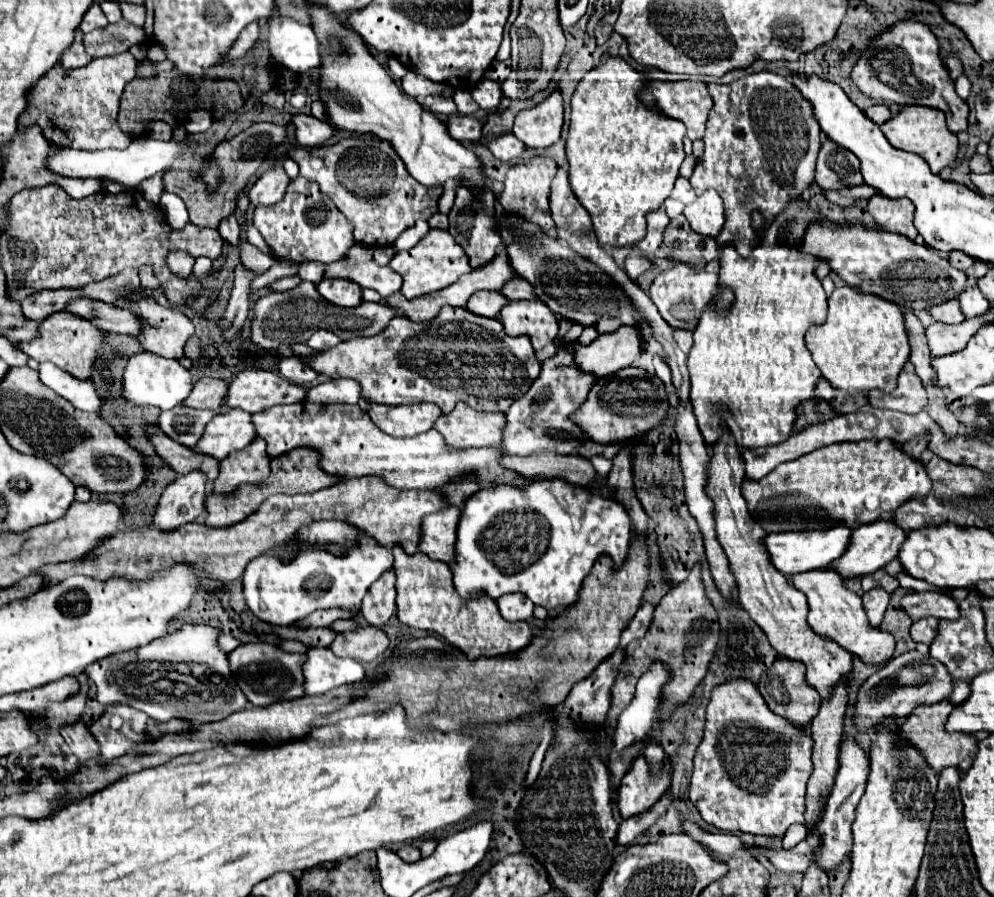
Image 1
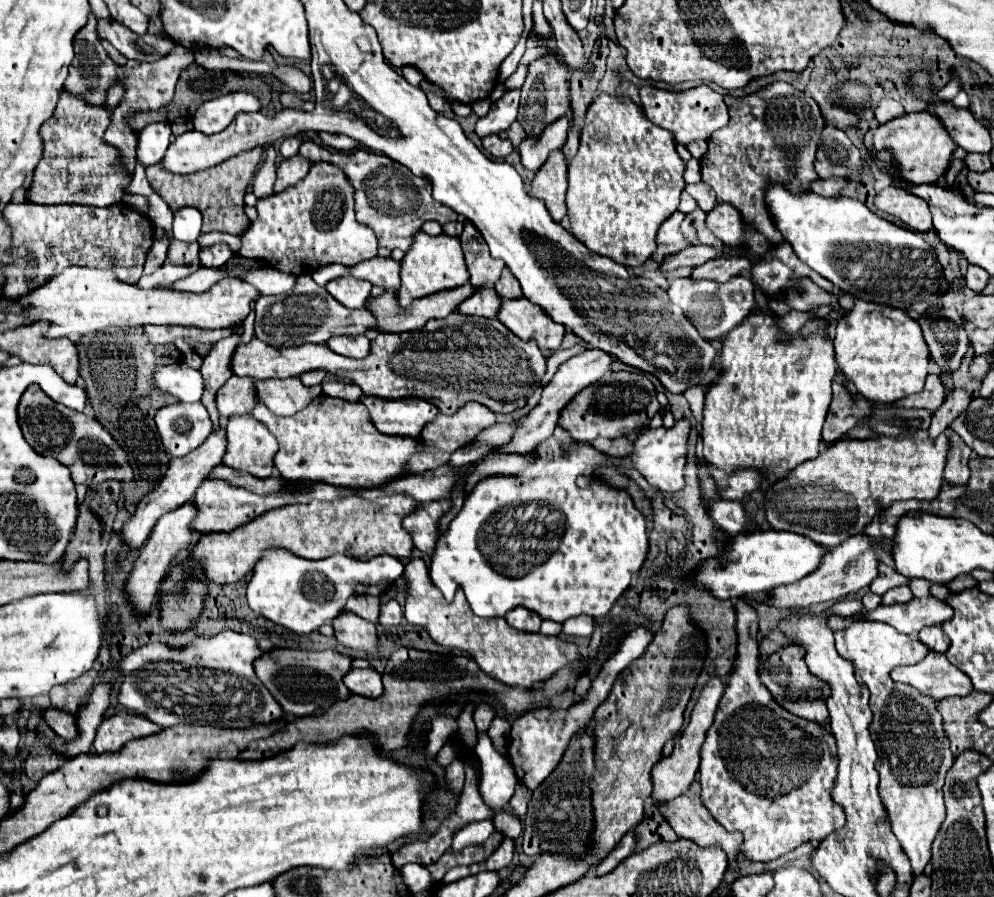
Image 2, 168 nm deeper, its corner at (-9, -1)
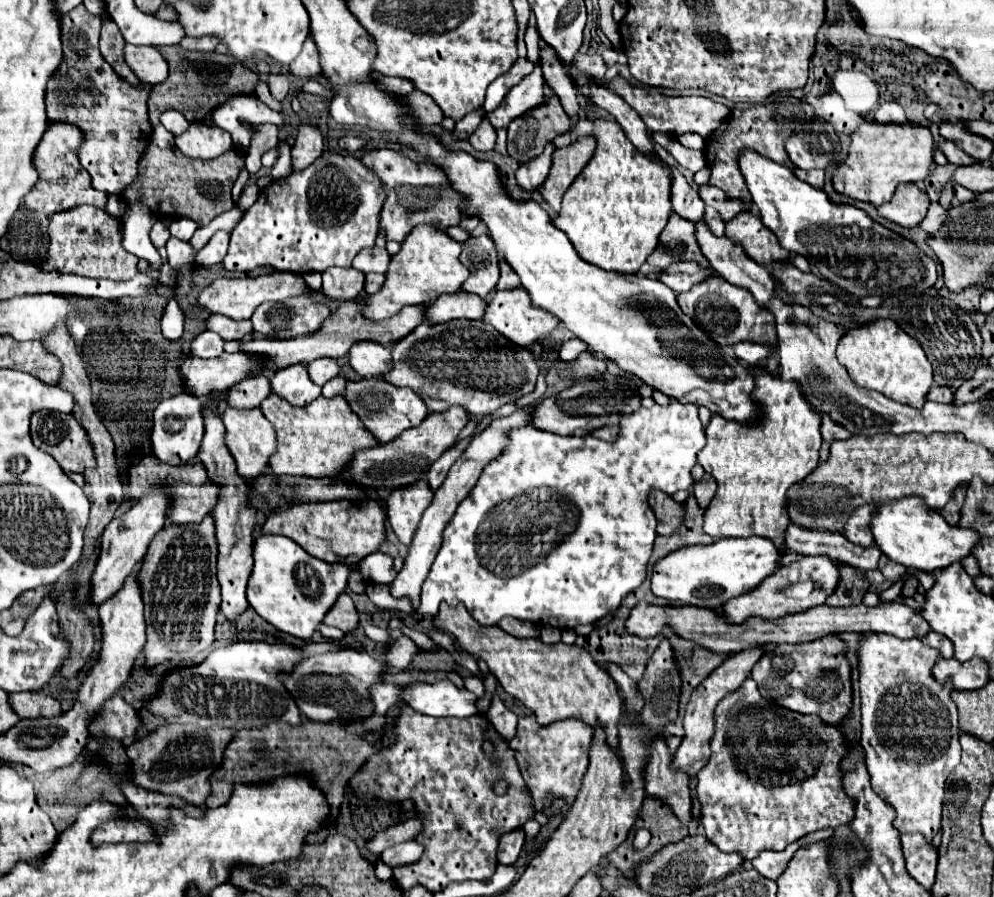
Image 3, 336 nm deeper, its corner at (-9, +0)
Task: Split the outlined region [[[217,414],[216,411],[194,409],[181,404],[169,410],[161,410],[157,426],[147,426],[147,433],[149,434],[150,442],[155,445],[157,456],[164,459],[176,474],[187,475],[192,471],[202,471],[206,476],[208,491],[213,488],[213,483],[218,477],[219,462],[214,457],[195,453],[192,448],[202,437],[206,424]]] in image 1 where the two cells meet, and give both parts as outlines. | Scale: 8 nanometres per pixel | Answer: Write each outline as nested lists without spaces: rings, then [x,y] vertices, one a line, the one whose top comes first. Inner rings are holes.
[[[181,404],[161,410],[157,427],[173,442],[193,448],[202,437],[206,424],[217,414],[216,411],[194,409]]]
[[[147,426],[147,433],[149,434],[150,442],[155,445],[157,456],[164,459],[176,474],[187,475],[192,471],[202,471],[206,476],[207,490],[209,491],[213,488],[213,483],[219,474],[219,462],[217,459],[201,453],[195,453],[192,448],[173,442],[173,440],[164,436],[157,426]]]

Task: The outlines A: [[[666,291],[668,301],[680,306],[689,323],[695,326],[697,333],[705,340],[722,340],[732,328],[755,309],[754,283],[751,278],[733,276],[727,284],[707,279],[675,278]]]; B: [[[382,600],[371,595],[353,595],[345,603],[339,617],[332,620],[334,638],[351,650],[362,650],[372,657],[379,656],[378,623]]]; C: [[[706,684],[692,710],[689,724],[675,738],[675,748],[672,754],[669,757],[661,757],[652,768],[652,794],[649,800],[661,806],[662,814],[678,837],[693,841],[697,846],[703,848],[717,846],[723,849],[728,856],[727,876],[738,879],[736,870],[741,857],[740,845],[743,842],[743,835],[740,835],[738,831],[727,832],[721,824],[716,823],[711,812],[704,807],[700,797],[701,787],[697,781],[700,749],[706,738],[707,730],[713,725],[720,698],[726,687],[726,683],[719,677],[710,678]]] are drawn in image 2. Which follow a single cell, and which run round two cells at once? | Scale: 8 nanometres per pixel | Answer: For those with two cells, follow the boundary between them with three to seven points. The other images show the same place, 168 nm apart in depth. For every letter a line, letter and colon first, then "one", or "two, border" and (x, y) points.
A: one
B: two, border (342, 612), (352, 612), (376, 624)
C: two, border (696, 780), (684, 792), (660, 805)

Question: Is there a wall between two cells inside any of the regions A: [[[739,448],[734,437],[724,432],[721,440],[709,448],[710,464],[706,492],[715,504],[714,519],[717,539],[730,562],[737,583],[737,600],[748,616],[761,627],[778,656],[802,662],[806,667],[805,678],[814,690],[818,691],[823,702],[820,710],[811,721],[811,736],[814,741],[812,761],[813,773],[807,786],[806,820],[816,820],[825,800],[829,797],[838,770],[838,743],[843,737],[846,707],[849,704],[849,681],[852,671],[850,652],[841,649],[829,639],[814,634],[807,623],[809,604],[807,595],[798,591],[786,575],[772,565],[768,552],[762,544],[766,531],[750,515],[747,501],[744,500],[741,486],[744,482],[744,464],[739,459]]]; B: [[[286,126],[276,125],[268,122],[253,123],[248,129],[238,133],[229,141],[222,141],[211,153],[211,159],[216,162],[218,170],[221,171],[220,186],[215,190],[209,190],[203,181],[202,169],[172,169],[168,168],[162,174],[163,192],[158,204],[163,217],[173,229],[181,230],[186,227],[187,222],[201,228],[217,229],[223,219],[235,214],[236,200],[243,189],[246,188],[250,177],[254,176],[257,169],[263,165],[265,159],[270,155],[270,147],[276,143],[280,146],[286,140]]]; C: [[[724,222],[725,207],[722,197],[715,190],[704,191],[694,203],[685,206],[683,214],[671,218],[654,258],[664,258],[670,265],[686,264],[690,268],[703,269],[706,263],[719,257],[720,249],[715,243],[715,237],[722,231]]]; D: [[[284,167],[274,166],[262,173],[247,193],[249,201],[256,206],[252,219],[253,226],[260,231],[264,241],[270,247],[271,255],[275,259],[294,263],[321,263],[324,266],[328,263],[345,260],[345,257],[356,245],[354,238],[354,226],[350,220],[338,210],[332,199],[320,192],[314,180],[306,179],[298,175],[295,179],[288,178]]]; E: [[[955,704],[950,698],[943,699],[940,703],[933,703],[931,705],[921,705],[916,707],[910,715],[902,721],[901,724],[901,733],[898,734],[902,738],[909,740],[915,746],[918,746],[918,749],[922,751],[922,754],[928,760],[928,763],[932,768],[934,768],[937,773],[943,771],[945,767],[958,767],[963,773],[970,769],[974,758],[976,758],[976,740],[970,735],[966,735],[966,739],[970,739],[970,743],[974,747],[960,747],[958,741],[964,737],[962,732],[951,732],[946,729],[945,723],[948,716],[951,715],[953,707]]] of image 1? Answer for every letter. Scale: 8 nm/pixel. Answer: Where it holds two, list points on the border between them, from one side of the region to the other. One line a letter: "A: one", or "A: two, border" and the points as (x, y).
A: two, border (849, 679), (843, 679), (833, 689), (832, 696), (823, 702)
B: two, border (163, 192), (173, 192), (185, 204), (190, 221)
C: two, border (683, 213), (694, 230), (707, 237), (714, 238)
D: two, border (291, 179), (280, 200), (272, 204), (258, 204), (256, 206)
E: one

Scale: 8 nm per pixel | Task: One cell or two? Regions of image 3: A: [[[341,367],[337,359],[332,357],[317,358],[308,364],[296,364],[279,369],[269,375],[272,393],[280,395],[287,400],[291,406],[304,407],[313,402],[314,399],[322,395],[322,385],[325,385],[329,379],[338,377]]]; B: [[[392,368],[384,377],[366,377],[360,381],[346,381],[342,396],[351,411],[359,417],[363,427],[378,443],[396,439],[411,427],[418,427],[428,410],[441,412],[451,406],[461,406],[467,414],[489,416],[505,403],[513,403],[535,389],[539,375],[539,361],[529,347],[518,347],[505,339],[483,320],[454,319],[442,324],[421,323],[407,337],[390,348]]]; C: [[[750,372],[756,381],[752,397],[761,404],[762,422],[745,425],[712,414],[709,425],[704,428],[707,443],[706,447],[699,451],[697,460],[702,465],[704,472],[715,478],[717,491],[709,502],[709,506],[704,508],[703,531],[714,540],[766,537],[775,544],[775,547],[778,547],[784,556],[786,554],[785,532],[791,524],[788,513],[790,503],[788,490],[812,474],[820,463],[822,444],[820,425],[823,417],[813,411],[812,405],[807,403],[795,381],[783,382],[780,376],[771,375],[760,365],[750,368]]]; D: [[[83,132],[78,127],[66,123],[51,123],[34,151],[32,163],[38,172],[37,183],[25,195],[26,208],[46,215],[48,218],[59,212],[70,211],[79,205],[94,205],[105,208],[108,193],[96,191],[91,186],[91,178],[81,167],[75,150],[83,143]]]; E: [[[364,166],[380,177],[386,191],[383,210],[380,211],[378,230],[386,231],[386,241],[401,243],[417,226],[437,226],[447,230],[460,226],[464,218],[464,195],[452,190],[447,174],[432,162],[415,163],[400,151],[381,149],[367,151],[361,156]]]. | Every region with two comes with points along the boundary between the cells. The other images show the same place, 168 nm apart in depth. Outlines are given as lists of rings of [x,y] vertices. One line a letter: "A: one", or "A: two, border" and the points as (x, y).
A: two, border (306, 364), (308, 375), (321, 386)
B: two, border (383, 378), (396, 386), (411, 389), (428, 409)
C: one
D: one
E: one

